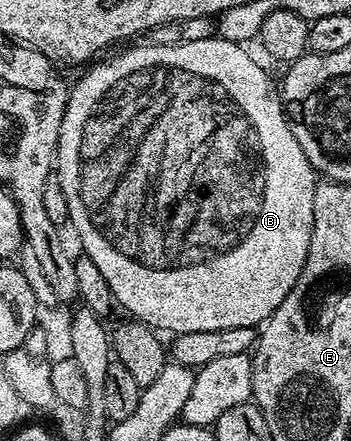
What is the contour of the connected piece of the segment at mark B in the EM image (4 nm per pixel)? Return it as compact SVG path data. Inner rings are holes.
M219 37L173 47L141 43L141 47L128 47L105 63L93 62L87 68L89 71L76 84L71 84L54 160L54 177L62 185L69 206L67 222L80 238L79 250L98 265L117 304L125 307L131 318L160 333L172 331L173 336L206 333L206 329L259 328L286 301L304 268L314 225L314 189L318 176L290 129L277 84L272 84L271 77L260 68L247 46Z

